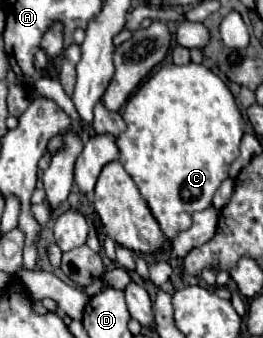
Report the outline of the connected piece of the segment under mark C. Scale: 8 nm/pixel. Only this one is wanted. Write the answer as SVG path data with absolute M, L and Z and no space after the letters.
M163 63L149 75L143 87L129 97L127 105L121 109L121 115L127 123L127 129L117 137L117 147L121 151L119 161L143 193L147 205L161 225L163 235L167 239L175 239L181 231L191 227L193 213L211 205L215 191L229 177L231 163L239 157L239 143L245 123L237 109L235 97L227 85L203 65Z

